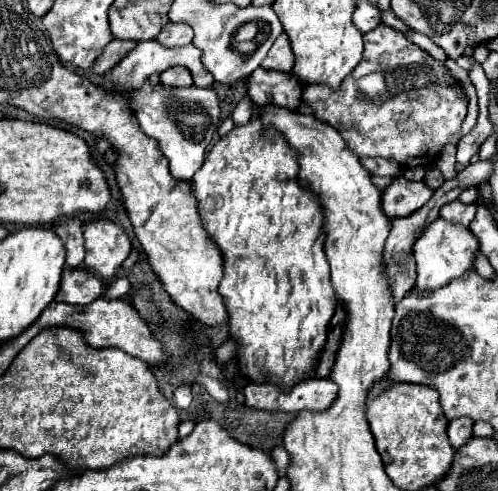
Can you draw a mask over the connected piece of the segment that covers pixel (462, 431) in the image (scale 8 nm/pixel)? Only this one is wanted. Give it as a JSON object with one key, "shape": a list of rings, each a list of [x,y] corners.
{"shape":[[[459,417],[459,419],[449,421],[447,435],[449,435],[453,449],[459,449],[471,437],[471,427],[473,427],[473,421],[467,417]]]}

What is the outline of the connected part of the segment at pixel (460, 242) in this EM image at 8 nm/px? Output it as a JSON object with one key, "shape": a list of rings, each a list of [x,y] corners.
{"shape":[[[441,217],[431,221],[419,235],[413,247],[415,265],[417,265],[417,277],[415,277],[415,289],[417,291],[435,291],[439,287],[445,287],[449,281],[461,277],[467,269],[473,269],[473,255],[479,249],[479,241],[475,235],[459,225],[453,225]]]}

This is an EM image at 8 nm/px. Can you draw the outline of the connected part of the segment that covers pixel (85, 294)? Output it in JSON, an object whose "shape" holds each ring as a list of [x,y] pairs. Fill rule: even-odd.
{"shape":[[[65,267],[55,301],[73,303],[73,305],[89,305],[97,297],[101,297],[103,289],[105,289],[105,283],[97,279],[95,275],[91,275],[89,271]]]}

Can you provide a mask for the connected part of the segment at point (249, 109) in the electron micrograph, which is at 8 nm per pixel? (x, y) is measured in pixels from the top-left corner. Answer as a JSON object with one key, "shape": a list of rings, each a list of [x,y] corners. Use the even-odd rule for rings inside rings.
{"shape":[[[245,95],[239,103],[237,103],[237,107],[235,107],[235,111],[233,111],[233,121],[237,123],[237,125],[243,125],[245,121],[249,121],[251,119],[251,115],[253,115],[253,103],[251,103],[251,99],[249,99],[249,95]]]}

